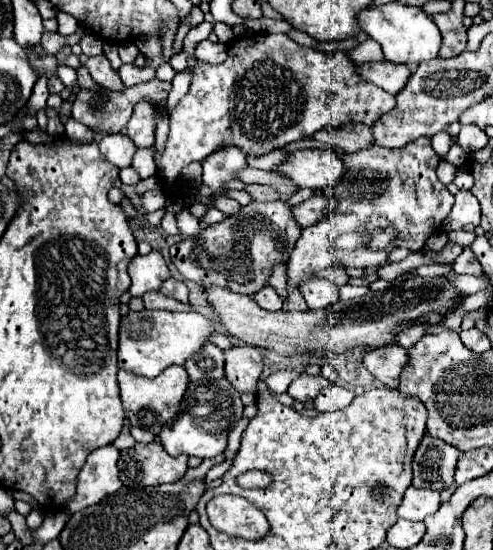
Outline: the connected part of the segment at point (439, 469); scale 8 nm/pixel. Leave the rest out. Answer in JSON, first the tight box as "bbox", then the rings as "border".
{"bbox":[413,436,461,490],"border":[[[425,436],[413,460],[413,486],[431,490],[453,486],[459,454],[461,452],[455,446],[445,444],[443,440],[435,440],[433,436]]]}

